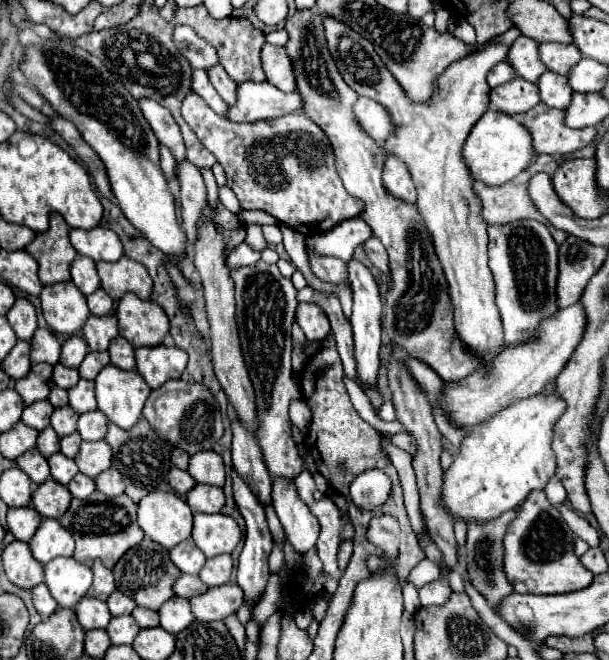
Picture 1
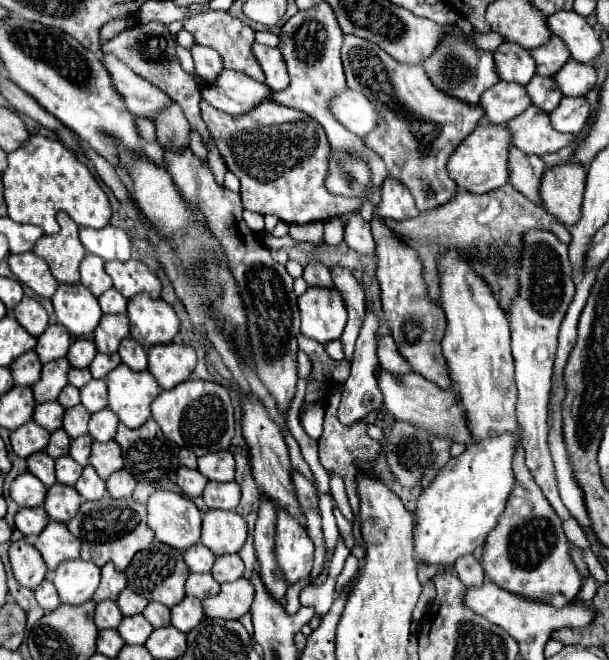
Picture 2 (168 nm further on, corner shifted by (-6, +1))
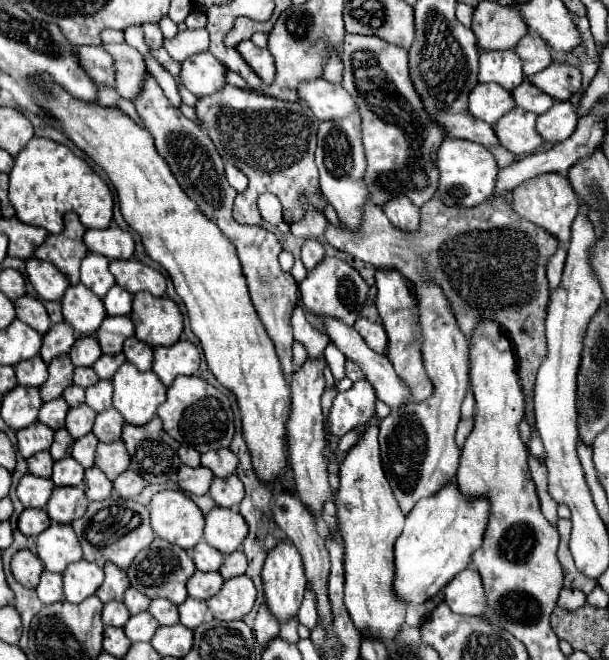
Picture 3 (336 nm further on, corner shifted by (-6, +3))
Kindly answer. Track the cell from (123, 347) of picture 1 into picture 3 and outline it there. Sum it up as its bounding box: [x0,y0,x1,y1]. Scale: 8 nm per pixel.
[124,337,154,371]

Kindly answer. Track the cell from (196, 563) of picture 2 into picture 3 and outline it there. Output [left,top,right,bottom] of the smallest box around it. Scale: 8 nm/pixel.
[190,541,224,571]

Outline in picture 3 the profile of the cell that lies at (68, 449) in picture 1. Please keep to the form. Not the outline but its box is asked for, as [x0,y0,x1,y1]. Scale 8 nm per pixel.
[72,433,98,467]

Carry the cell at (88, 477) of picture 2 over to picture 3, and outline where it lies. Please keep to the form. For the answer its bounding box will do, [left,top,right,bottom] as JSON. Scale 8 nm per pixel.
[84,467,112,501]

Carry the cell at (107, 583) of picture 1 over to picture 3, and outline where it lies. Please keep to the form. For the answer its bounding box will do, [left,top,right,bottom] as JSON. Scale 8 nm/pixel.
[96,563,130,603]

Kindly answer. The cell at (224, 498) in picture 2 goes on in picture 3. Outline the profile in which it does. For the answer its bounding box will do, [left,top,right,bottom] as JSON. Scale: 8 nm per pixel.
[208,475,244,509]

